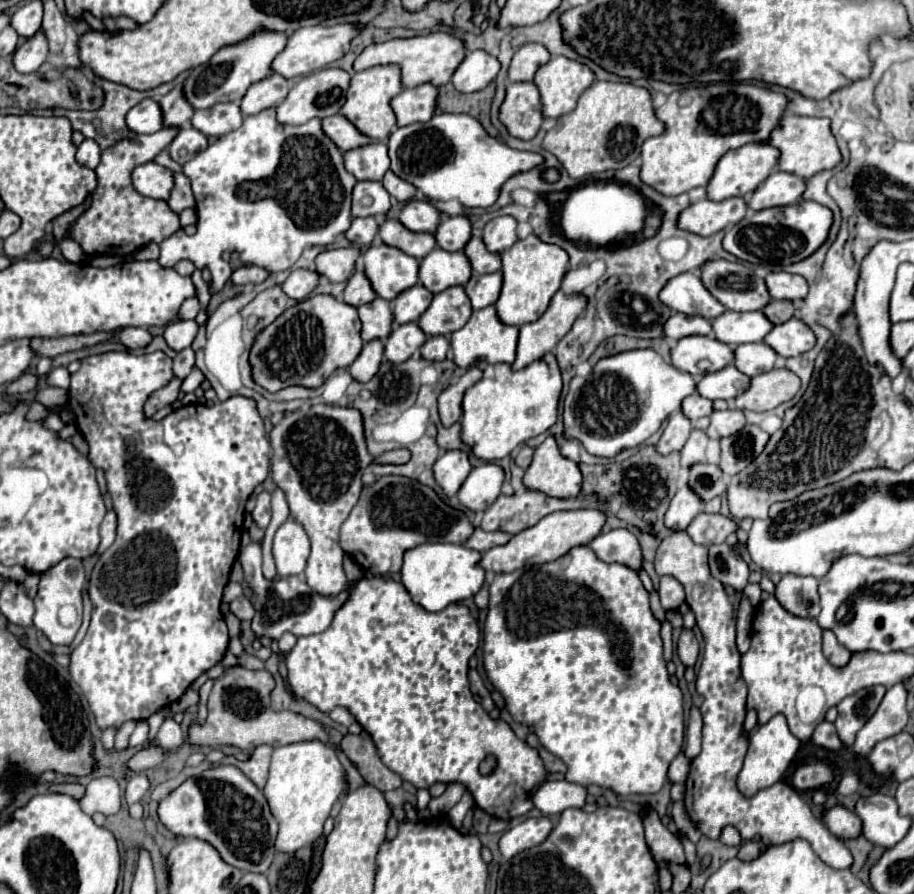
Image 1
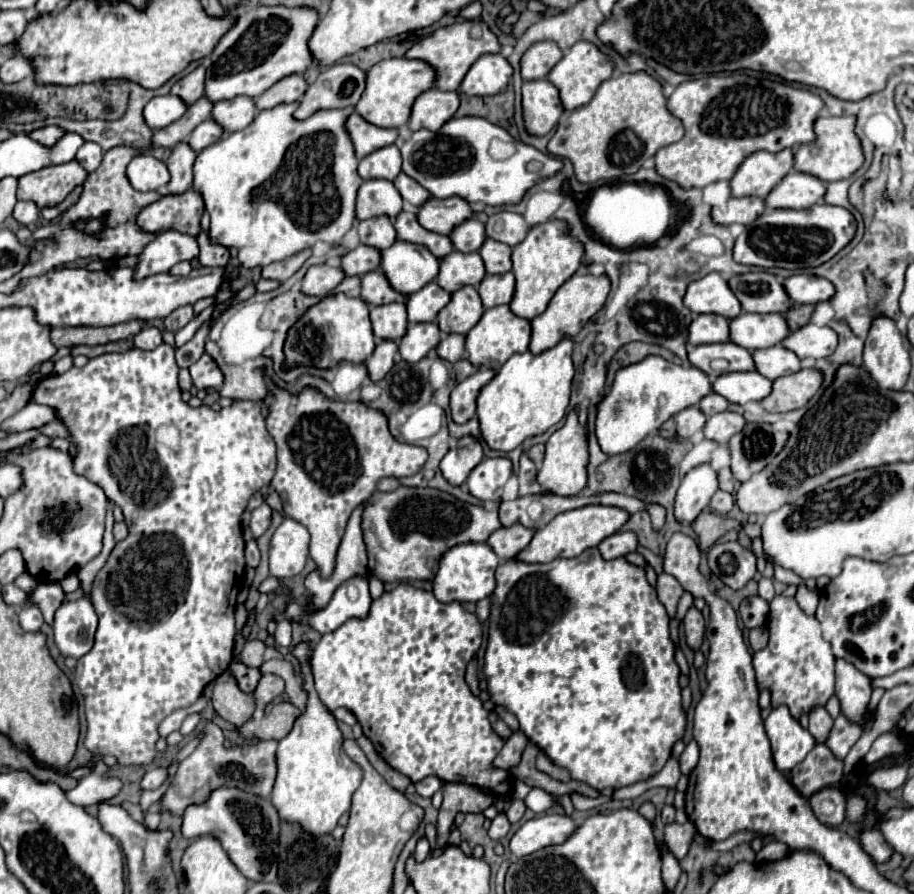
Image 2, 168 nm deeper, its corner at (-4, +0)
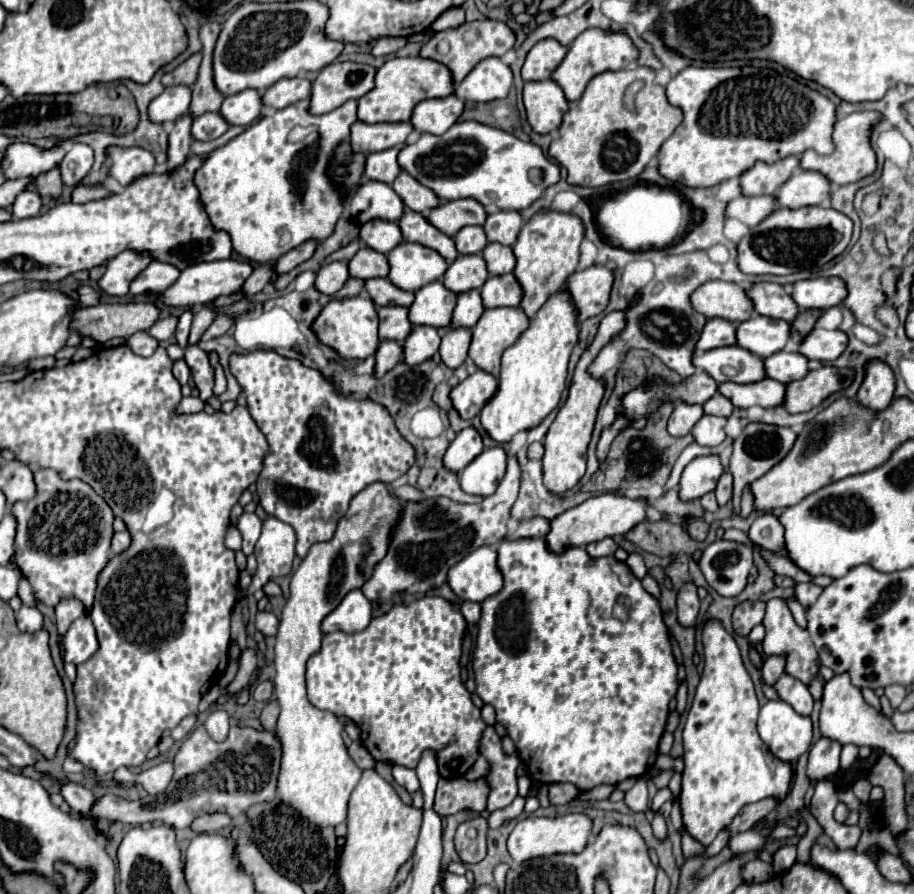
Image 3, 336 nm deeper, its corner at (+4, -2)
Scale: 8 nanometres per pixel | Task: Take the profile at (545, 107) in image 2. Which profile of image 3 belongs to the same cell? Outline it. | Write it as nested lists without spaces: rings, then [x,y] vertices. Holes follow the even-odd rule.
[[[555,80],[525,82],[523,102],[531,128],[539,134],[549,134],[559,128],[569,102]]]

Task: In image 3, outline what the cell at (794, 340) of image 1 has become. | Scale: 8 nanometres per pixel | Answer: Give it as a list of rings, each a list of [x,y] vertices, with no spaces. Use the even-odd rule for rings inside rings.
[[[815,328],[799,346],[799,352],[805,354],[809,360],[831,362],[837,360],[843,350],[847,348],[849,338],[841,330],[823,330]]]

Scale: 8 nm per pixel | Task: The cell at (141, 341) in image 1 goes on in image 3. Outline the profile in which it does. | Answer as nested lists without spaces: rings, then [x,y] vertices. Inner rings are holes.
[[[137,332],[131,338],[127,338],[127,346],[139,356],[151,356],[157,350],[159,342],[153,336],[149,336],[147,332]]]

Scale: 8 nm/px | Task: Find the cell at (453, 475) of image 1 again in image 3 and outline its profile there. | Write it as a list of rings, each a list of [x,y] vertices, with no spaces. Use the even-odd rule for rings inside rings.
[[[469,426],[469,428],[461,430],[455,436],[455,440],[449,444],[449,448],[445,452],[445,458],[443,458],[445,468],[459,474],[477,454],[481,454],[481,450],[483,450],[481,436],[473,426]]]

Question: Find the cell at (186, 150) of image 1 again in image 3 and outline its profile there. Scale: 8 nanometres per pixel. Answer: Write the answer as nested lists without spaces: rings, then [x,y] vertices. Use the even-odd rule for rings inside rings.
[[[205,112],[203,116],[197,116],[193,120],[193,138],[195,140],[215,140],[221,134],[225,134],[229,128],[227,120],[223,120],[223,116],[219,112]]]

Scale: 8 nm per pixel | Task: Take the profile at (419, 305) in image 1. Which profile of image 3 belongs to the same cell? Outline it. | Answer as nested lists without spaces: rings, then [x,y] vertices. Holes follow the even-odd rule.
[[[431,282],[415,292],[415,302],[409,308],[413,324],[427,324],[433,328],[447,328],[451,324],[457,294],[443,288],[443,282]]]

